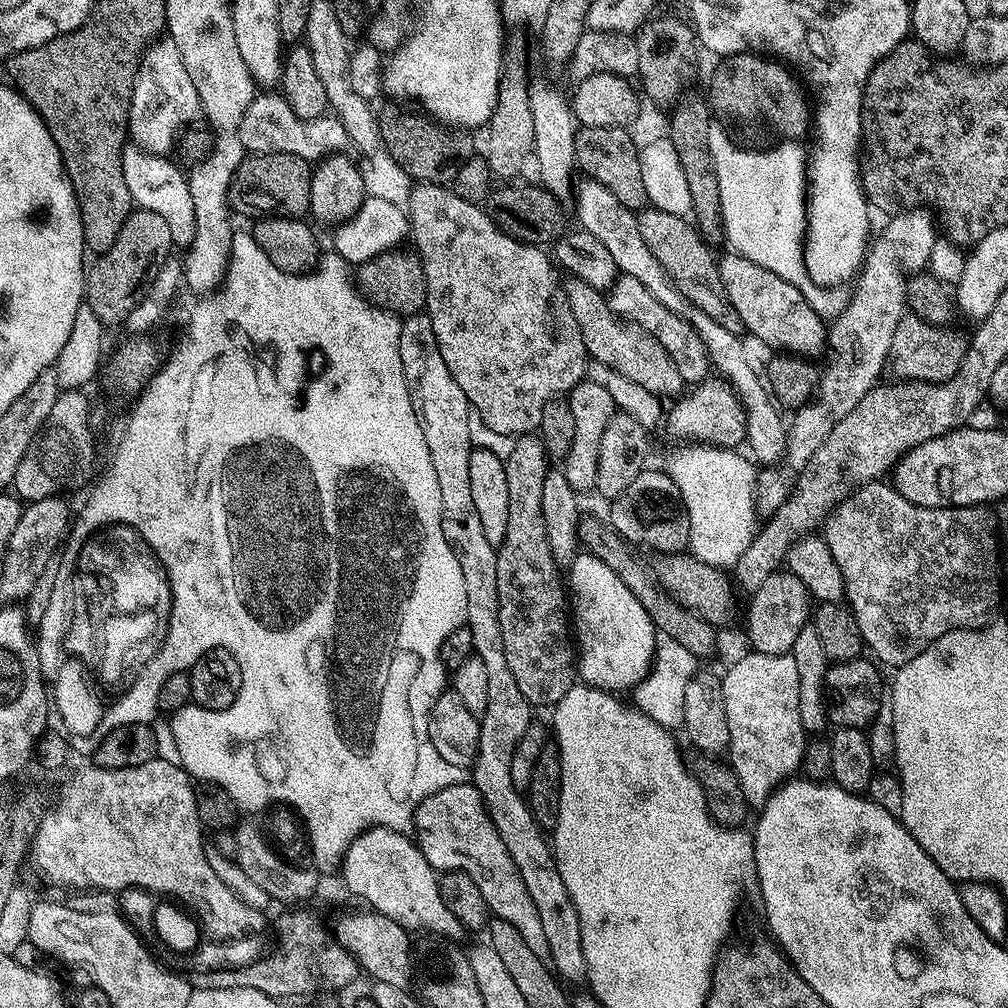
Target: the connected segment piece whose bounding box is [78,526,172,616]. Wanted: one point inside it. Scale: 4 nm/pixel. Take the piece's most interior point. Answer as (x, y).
(141, 579)

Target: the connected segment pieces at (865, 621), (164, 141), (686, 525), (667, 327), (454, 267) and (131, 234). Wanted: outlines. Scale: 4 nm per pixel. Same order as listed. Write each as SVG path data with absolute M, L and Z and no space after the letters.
M884 483L859 485L828 513L822 535L826 546L830 546L830 554L834 554L834 562L838 562L838 570L842 570L846 600L856 616L858 630L862 630L867 651L872 651L881 665L889 664L889 669L895 670L947 632L979 630L997 619L1000 544L996 541L996 516L991 507L918 506L902 498L891 483Z
M170 38L157 39L140 57L136 68L128 107L127 135L131 143L154 156L168 154L171 148L173 151L177 147L178 134L195 125L200 115L202 116L201 99L198 98L193 79L182 62L178 48Z
M645 470L622 490L622 494L611 501L612 520L610 526L629 545L641 544L655 554L680 554L688 548L690 538L690 518L682 502L678 486L668 477L667 471Z
M623 274L617 275L612 287L607 289L606 299L608 304L617 314L624 317L625 320L632 320L638 326L642 326L666 350L666 354L678 366L678 374L689 385L695 386L709 375L710 365L708 363L708 351L703 345L702 338L698 336L695 329L683 315L672 313L650 294L650 290L634 277Z
M417 183L409 194L406 215L410 229L410 242L412 240L414 251L420 257L422 270L426 274L424 307L434 326L438 350L442 350L442 362L446 362L450 374L454 374L454 382L462 386L462 394L466 394L471 411L475 413L478 420L478 415L480 415L481 422L494 435L519 438L535 433L542 422L542 406L546 406L546 402L557 394L567 393L573 386L585 379L590 363L588 351L582 342L582 330L578 330L578 322L574 319L574 314L570 310L570 302L566 298L562 276L556 273L557 265L550 259L549 253L548 256L544 253L546 251L543 247L516 240L510 233L500 229L481 205L466 202L466 198L458 198L458 194L454 194L451 187L443 184Z
M136 208L126 218L122 230L118 230L114 246L99 253L93 264L91 261L86 272L86 306L98 314L104 325L123 325L130 310L134 310L134 306L138 306L138 302L142 302L144 295L152 289L158 270L173 255L172 251L174 245L166 221L154 214L154 210Z

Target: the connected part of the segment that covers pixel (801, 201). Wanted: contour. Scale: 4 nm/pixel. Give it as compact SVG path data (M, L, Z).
M716 126L709 130L709 146L718 178L722 236L728 239L727 247L798 286L821 318L839 316L845 297L840 297L839 291L816 285L804 268L804 234L808 227L805 149L803 152L796 142L777 142L763 150L738 146L727 131Z

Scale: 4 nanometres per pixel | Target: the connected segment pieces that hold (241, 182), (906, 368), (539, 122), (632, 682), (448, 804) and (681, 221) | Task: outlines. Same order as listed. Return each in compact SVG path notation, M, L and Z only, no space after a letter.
M294 154L245 155L244 161L236 167L228 191L228 206L233 213L245 212L251 218L266 216L303 217L310 209L310 182L313 165Z
M906 314L894 329L894 339L890 342L888 362L889 373L893 372L900 382L923 380L925 384L941 384L960 373L964 355L968 352L969 337L960 332L950 332L947 327L931 325L922 318Z
M533 79L530 84L530 114L534 122L534 164L540 167L539 183L553 193L564 198L570 192L568 172L576 172L576 133L578 125L569 101L556 88L551 88L544 80Z
M581 551L566 568L566 588L574 617L574 644L578 649L578 676L604 692L624 694L646 678L656 657L658 633L650 614L630 594L626 582L598 557Z
M471 782L446 786L446 790L438 790L438 794L430 794L430 798L422 801L416 811L414 839L432 868L441 873L465 872L474 878L474 886L482 890L489 913L518 929L534 954L548 956L538 910L534 910L534 902L506 850L506 842L502 842L490 814L484 809L482 794L478 794Z
M648 206L639 213L638 219L646 246L661 263L662 270L672 280L673 286L698 310L702 310L707 317L714 318L718 326L737 334L743 333L744 323L742 318L738 318L738 310L730 306L730 298L726 298L726 286L722 286L720 265L717 257L712 257L712 252L708 249L709 241L691 223L688 225L689 221L685 217L666 214L666 210Z

